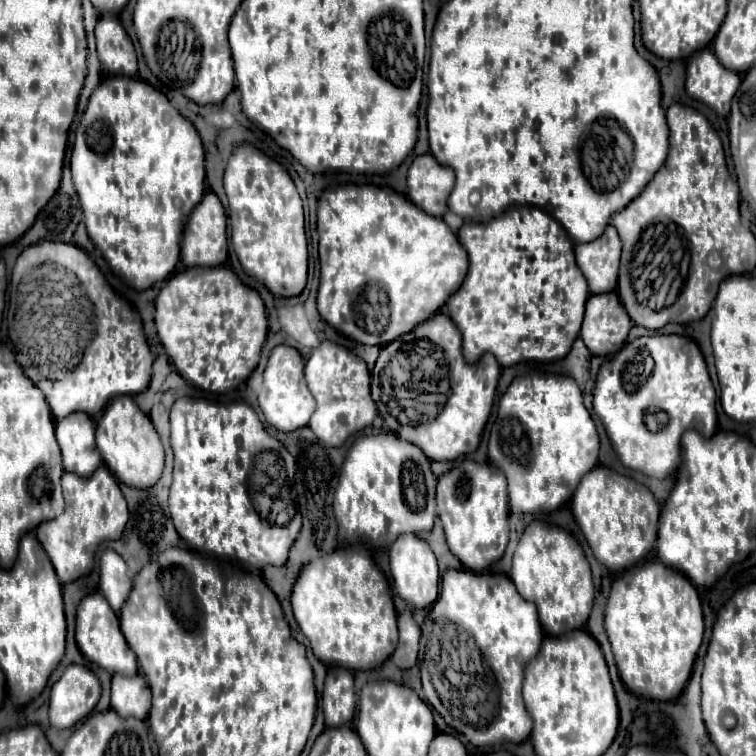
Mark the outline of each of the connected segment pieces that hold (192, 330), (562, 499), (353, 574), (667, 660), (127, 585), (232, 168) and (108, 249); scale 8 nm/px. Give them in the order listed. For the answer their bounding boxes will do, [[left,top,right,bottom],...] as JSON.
[[154,265,267,393],[489,375,599,515],[291,545,397,671],[605,561,703,701],[99,549,133,613],[225,145,307,297],[71,77,205,291]]

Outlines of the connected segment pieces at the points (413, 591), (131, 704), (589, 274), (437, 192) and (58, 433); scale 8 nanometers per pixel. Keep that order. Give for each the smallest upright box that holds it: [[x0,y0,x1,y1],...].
[[389,535,439,609],[111,675,151,719],[575,225,621,295],[407,155,455,217],[55,413,101,477]]

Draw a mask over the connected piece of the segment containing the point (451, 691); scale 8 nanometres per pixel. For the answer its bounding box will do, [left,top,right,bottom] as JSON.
[419,569,543,747]

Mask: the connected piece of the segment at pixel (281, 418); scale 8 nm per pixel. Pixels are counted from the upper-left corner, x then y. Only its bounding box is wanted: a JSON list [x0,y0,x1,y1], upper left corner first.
[259,345,315,433]

